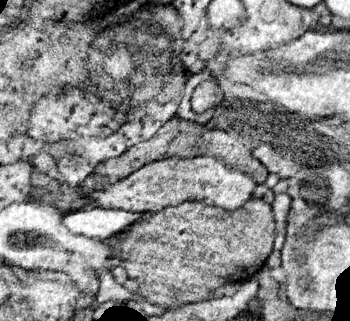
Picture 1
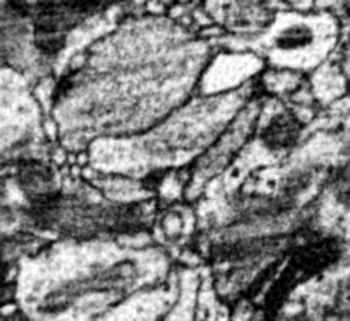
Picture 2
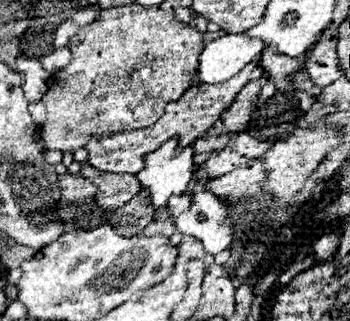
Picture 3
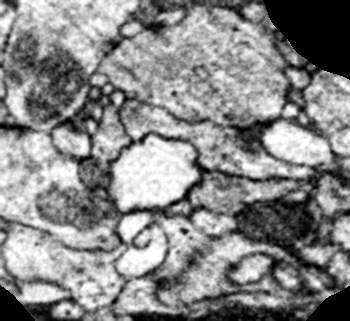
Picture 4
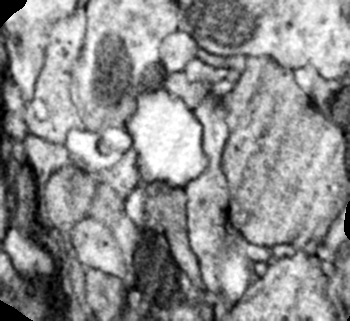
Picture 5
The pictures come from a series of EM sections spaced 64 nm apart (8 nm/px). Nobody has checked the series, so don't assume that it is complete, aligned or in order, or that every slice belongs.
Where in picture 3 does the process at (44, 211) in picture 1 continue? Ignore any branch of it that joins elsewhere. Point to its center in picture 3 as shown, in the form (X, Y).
(292, 25)

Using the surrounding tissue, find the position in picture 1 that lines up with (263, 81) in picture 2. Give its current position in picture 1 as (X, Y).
(68, 205)

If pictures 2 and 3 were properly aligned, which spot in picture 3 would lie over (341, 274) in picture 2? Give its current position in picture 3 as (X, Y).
(334, 268)

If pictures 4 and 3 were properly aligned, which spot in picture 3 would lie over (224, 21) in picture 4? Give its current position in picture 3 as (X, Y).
(95, 22)

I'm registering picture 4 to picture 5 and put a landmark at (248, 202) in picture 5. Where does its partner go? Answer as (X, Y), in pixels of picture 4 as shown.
(235, 106)

